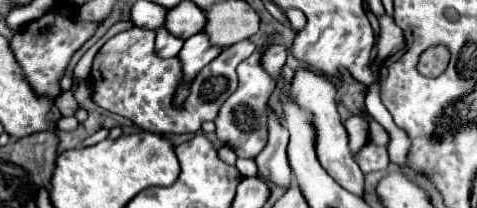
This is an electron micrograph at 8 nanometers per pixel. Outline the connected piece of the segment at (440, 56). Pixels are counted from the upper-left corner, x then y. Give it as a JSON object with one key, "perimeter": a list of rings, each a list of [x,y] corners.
{"perimeter":[[[443,45],[429,47],[419,57],[417,71],[421,75],[427,75],[427,77],[437,77],[437,75],[441,75],[447,69],[447,63],[449,63],[449,51],[447,51],[447,47],[443,47]]]}

